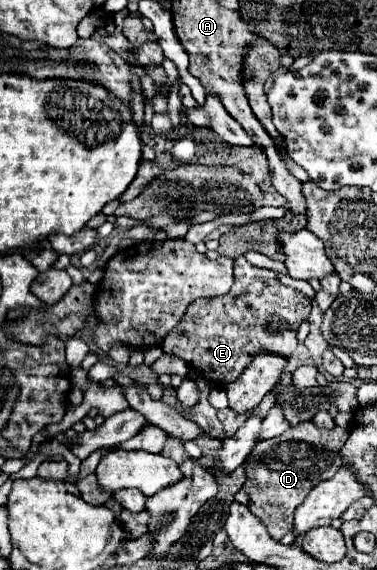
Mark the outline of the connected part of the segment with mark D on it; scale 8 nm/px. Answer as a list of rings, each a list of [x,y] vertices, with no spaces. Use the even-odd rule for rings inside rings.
[[[302,423],[290,427],[278,437],[258,441],[246,459],[246,483],[242,489],[250,497],[248,509],[266,525],[274,539],[282,539],[294,527],[294,509],[304,501],[310,489],[322,481],[330,479],[334,471],[342,465],[340,449],[348,439],[348,431],[334,427],[330,431],[320,431],[312,423]]]

